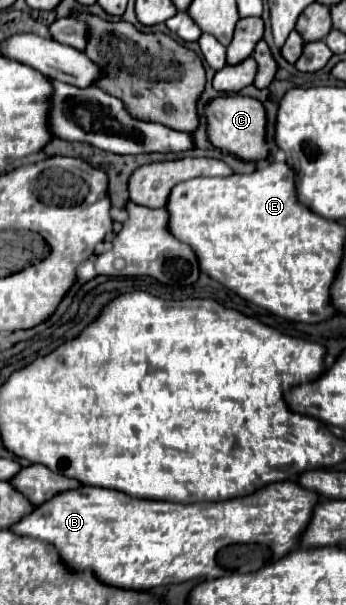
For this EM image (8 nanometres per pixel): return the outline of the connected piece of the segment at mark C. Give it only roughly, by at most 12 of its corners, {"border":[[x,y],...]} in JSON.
{"border":[[243,95],[207,105],[209,141],[243,161],[265,161],[267,115]]}

